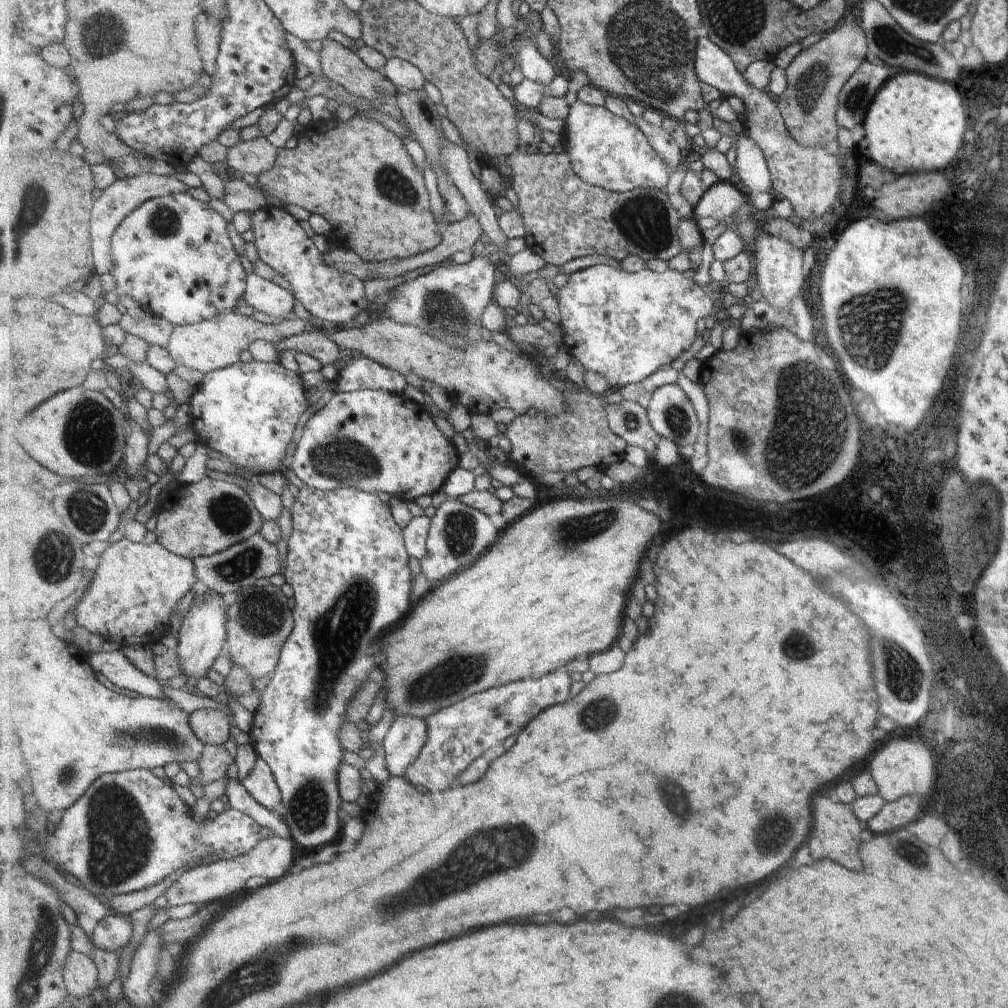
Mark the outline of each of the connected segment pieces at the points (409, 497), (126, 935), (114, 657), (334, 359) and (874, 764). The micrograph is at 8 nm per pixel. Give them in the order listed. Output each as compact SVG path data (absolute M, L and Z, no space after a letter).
M370 389L354 392L337 392L331 400L308 421L307 427L303 430L302 439L299 441L299 450L297 450L291 459L289 467L291 467L295 476L299 478L305 486L327 493L343 488L355 488L355 490L359 490L359 492L367 492L385 498L393 496L399 500L408 502L413 502L421 496L433 495L443 489L448 477L459 468L460 453L454 442L449 438L445 438L445 434L437 428L435 420L431 417L433 416L429 414L425 406L414 402L411 398L408 398L407 394L392 394L391 392Z
M108 915L97 924L92 940L97 948L116 952L120 951L131 937L132 926L123 916Z
M121 649L113 652L92 652L90 662L95 671L121 689L135 691L140 697L165 698L161 682L131 664Z
M314 325L306 332L303 332L303 334L297 334L293 338L287 338L287 340L275 344L275 346L280 353L289 350L294 355L301 353L311 354L311 356L321 362L323 371L329 364L332 368L337 366L344 357L346 357L346 361L349 359L333 340L329 340L320 331L320 328Z
M891 738L889 742L883 742L879 750L875 750L871 756L869 772L877 795L887 803L894 802L903 796L914 797L915 794L928 794L933 788L934 775L932 770L931 754L921 742L907 740L907 738Z

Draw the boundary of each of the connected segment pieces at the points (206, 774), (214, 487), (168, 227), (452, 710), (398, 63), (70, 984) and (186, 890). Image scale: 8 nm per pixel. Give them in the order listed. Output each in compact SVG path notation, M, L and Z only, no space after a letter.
M208 744L205 746L205 752L203 752L201 760L197 760L197 764L201 768L201 778L191 779L190 784L203 787L215 780L226 778L227 770L234 762L235 757L231 756L223 745L213 746Z
M206 477L197 483L177 484L167 488L167 498L157 514L154 534L161 546L173 554L190 559L211 557L260 533L264 519L248 491Z
M177 193L168 196L158 197L149 201L146 201L142 206L139 206L137 210L129 214L126 220L118 227L118 230L113 234L112 238L113 246L113 262L115 262L115 268L113 268L112 276L116 279L116 292L119 296L127 294L131 298L135 298L146 313L152 313L156 316L161 316L166 320L169 320L175 325L187 325L187 324L199 324L205 320L213 320L217 318L219 314L225 314L228 311L235 310L239 306L239 300L245 296L245 290L247 290L247 270L243 268L242 260L239 254L235 252L235 246L231 242L230 234L227 230L227 220L215 212L209 204L193 198L188 193Z
M563 668L555 672L546 674L538 679L518 680L508 685L495 687L482 693L475 693L446 709L425 718L429 727L429 740L423 747L419 758L410 764L405 771L405 778L419 789L427 790L432 793L446 793L457 785L461 785L460 777L466 772L467 768L486 755L493 755L499 752L500 745L509 738L516 737L534 718L537 718L545 709L564 703L571 698L571 676Z
M398 57L387 59L381 72L399 90L423 90L428 82L415 64Z
M74 949L70 958L67 958L63 978L70 996L76 998L92 998L93 992L99 988L95 962L87 954L76 952Z
M279 835L268 837L263 839L249 854L242 857L221 860L208 866L199 866L187 870L183 876L179 876L179 880L166 893L167 906L191 903L203 906L216 902L215 900L221 900L221 898L229 898L237 892L241 892L253 876L263 876L269 882L285 877L289 868L293 866L293 862L295 862L295 842L293 842L293 838L284 839Z

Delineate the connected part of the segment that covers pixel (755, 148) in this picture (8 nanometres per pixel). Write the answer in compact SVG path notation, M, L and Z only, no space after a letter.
M745 132L738 135L737 170L742 182L752 191L767 193L772 186L772 174L761 147Z

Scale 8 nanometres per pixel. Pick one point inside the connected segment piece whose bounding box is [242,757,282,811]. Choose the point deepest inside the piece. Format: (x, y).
(261, 782)

